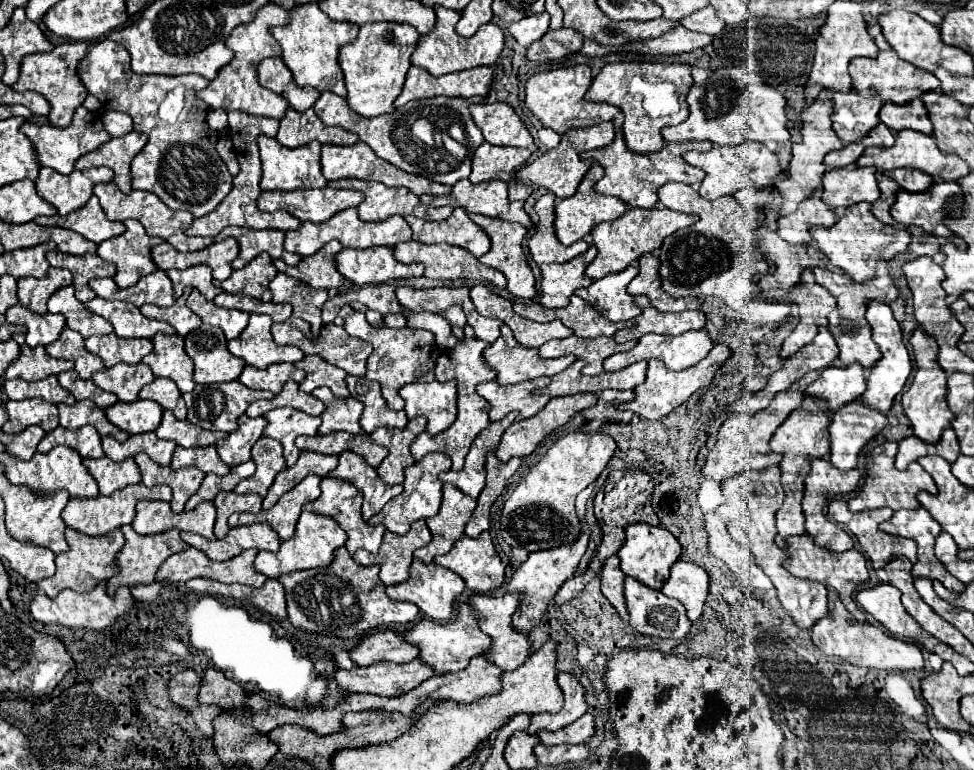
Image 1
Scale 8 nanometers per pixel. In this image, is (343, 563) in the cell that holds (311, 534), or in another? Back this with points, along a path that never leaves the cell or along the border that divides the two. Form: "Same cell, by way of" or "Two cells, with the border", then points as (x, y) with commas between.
Two cells, with the border (278, 579), (281, 575), (286, 575), (297, 571), (314, 569), (317, 567), (328, 567), (333, 562), (334, 552), (339, 547), (345, 546)

